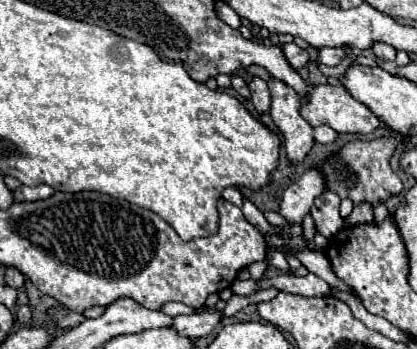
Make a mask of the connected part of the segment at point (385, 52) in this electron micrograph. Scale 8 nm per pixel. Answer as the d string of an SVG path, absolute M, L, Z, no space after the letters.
M376 42L376 44L372 46L372 52L376 54L378 60L384 60L384 62L396 58L396 50L394 50L392 46L388 46L388 44L380 44L380 42Z

